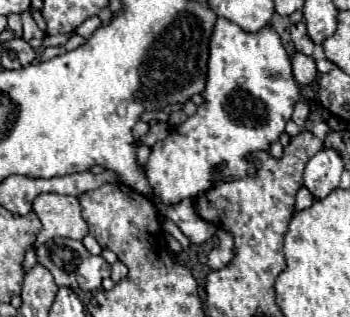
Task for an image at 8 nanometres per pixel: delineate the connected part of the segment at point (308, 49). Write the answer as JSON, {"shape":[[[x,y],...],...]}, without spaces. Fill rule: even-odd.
{"shape":[[[299,22],[299,24],[293,24],[291,26],[291,40],[293,40],[293,44],[295,44],[295,48],[299,50],[299,52],[303,52],[303,54],[307,54],[307,56],[311,56],[311,52],[313,52],[313,40],[309,38],[309,34],[307,34],[307,28],[305,28],[305,24],[303,22]]]}

